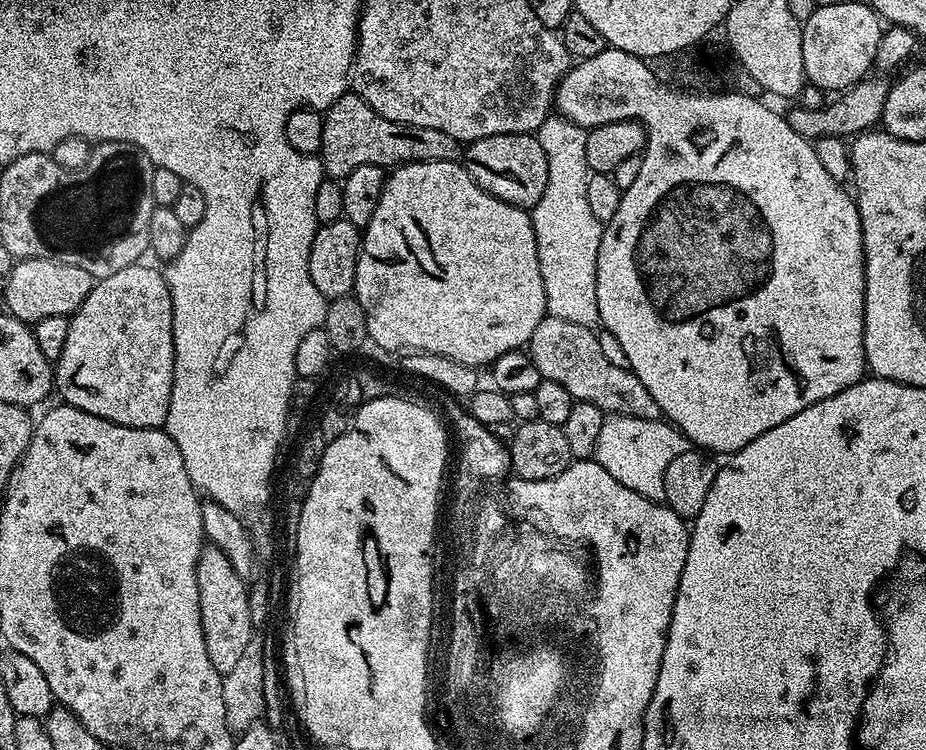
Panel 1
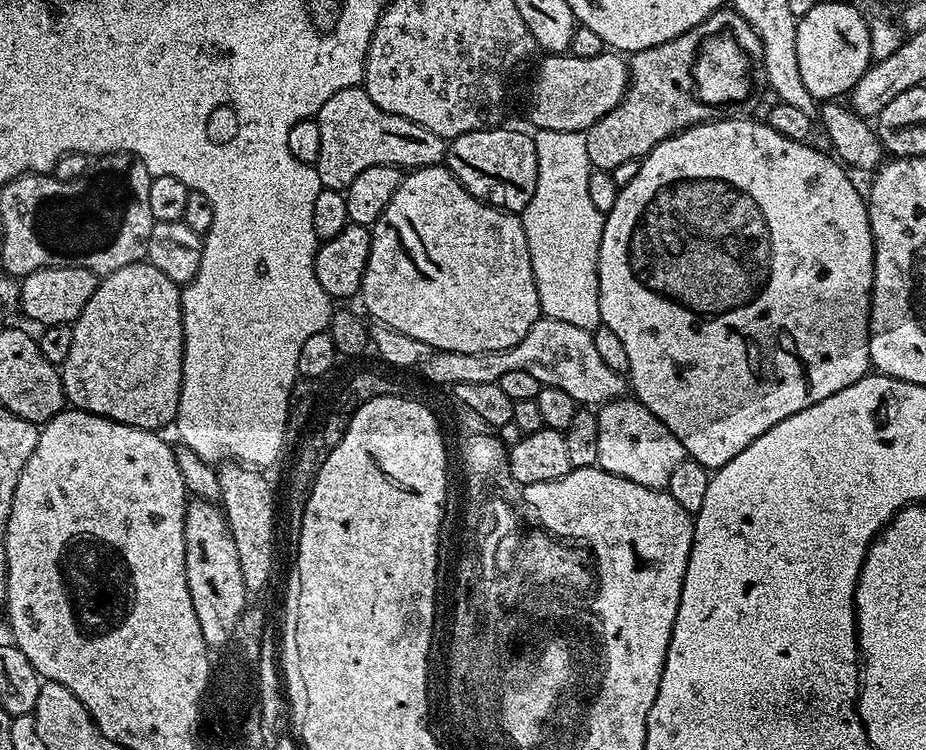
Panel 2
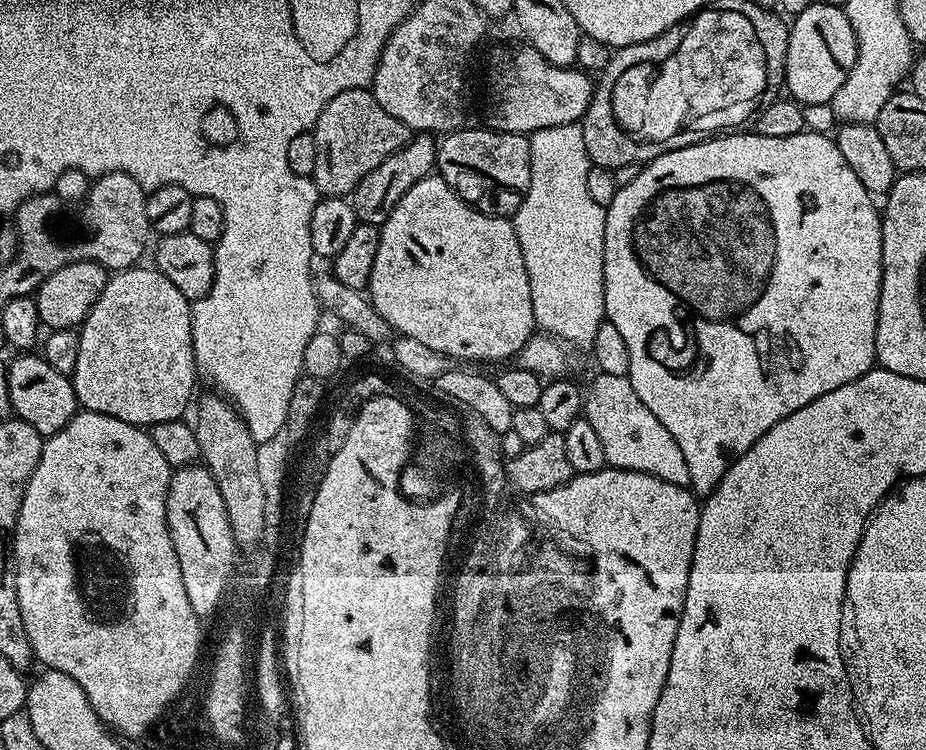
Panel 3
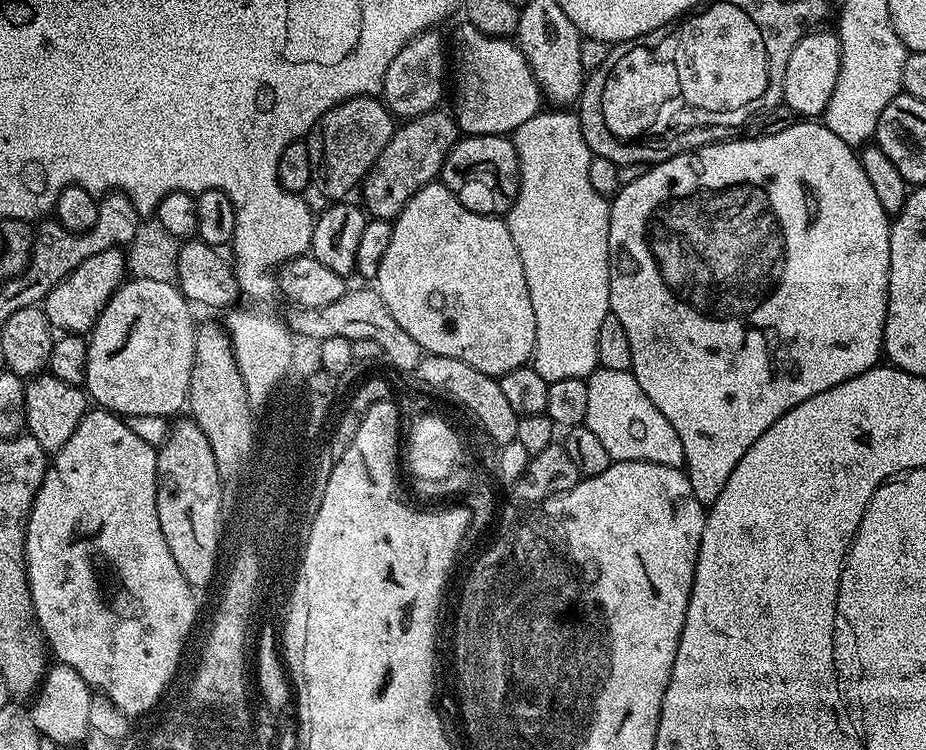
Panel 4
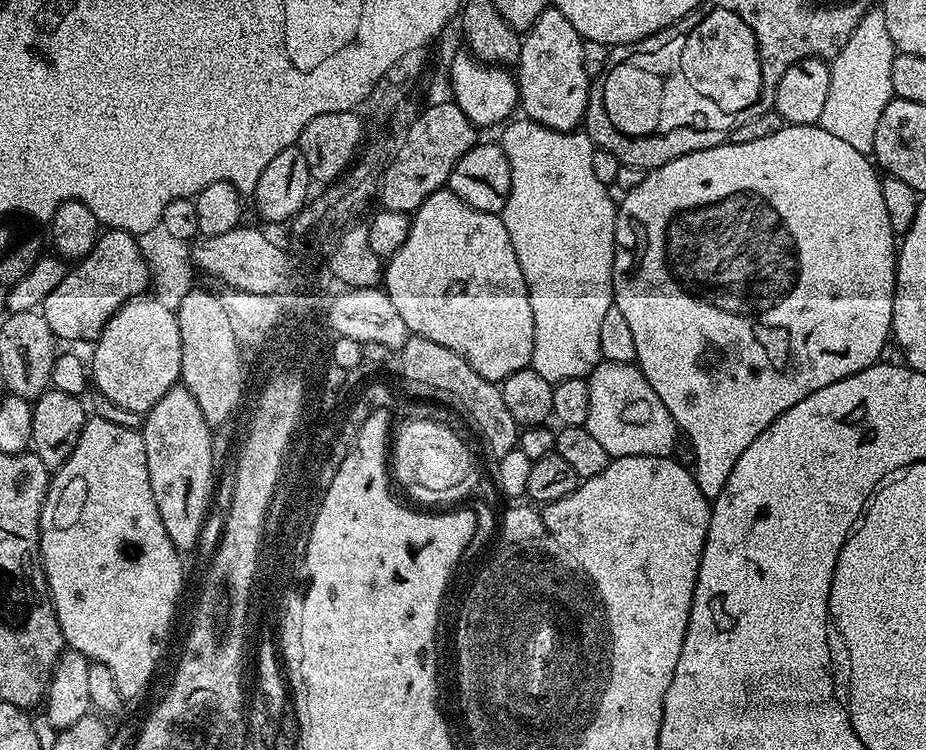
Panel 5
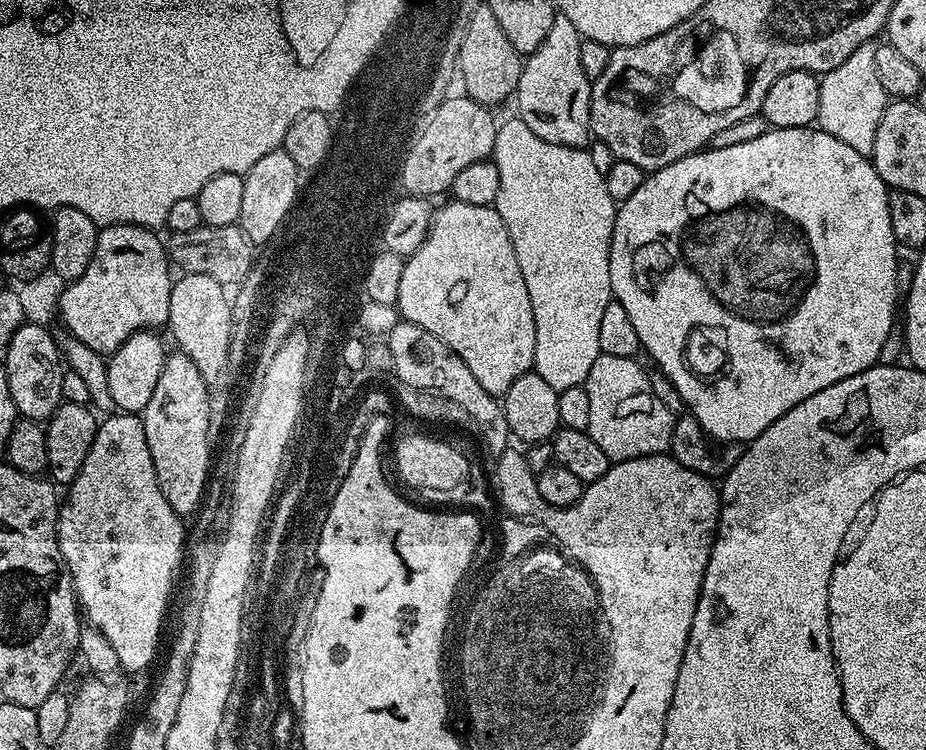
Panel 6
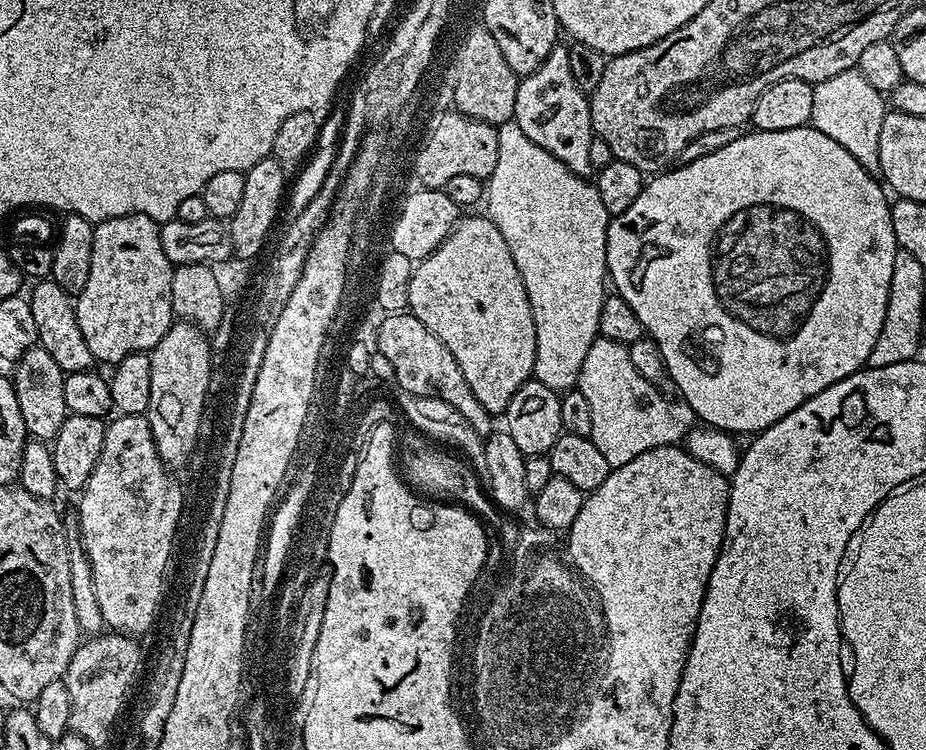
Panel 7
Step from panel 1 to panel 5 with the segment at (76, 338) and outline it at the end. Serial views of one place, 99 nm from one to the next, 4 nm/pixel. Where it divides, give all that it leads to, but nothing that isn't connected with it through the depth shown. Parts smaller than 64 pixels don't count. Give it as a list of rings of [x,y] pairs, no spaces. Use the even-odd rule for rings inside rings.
[[[141,294],[133,296],[108,319],[102,334],[94,341],[96,348],[90,356],[90,380],[95,391],[109,402],[124,410],[148,413],[170,389],[181,383],[182,334],[178,332],[178,318],[175,311],[163,299]]]

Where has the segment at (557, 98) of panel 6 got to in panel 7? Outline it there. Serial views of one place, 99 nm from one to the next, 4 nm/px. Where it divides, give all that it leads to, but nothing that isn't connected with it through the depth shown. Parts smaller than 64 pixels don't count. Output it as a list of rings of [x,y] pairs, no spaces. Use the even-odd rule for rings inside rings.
[[[557,46],[550,50],[550,54],[546,54],[546,58],[542,62],[542,66],[538,66],[538,70],[534,70],[520,80],[518,98],[514,102],[514,123],[522,126],[522,134],[526,134],[526,138],[530,138],[530,142],[542,146],[542,150],[550,150],[550,154],[554,154],[554,158],[558,158],[558,162],[562,162],[567,168],[574,170],[574,174],[588,178],[594,172],[590,162],[590,142],[594,133],[588,101],[589,97],[580,89],[578,82],[574,82],[574,74],[570,71],[568,48]]]

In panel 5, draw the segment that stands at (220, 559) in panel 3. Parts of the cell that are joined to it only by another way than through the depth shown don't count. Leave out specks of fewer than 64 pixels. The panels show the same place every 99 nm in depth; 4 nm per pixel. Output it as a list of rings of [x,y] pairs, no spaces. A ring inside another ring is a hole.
[[[177,386],[166,394],[162,394],[162,398],[146,413],[142,425],[142,435],[146,446],[146,466],[150,470],[150,490],[154,490],[154,506],[158,506],[158,514],[162,518],[162,526],[166,526],[166,534],[170,538],[170,542],[174,542],[177,552],[187,554],[195,544],[197,546],[201,543],[202,533],[200,534],[200,531],[204,528],[204,519],[207,518],[208,507],[212,504],[212,436],[214,436],[214,430],[206,422],[206,418],[202,418],[202,409],[194,400],[194,394],[188,388]]]

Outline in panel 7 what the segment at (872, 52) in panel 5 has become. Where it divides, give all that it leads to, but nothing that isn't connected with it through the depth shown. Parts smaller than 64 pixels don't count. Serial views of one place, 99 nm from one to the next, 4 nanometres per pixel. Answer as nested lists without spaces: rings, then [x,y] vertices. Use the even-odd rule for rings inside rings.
[[[858,70],[834,74],[834,78],[826,78],[826,82],[814,87],[814,110],[811,127],[817,128],[826,138],[834,138],[838,146],[850,150],[854,158],[867,172],[879,173],[878,138],[882,134],[882,118],[886,111],[885,97]]]

